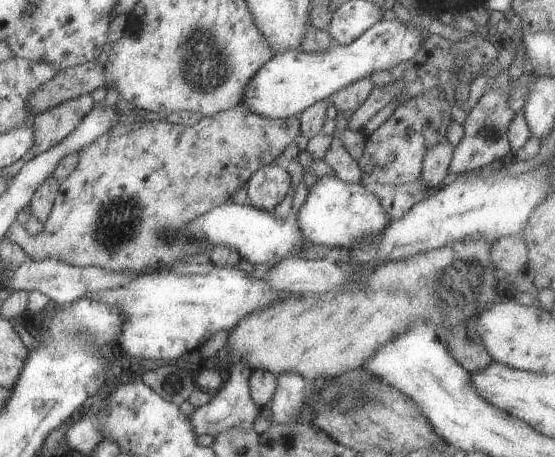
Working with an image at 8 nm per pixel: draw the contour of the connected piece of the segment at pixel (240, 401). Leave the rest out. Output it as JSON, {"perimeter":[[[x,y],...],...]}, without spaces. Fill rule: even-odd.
{"perimeter":[[[238,360],[228,370],[230,377],[228,377],[229,380],[225,383],[225,387],[218,389],[206,405],[195,408],[194,412],[187,417],[197,436],[204,433],[215,436],[220,432],[233,431],[237,428],[248,429],[252,427],[255,417],[264,412],[255,404],[250,393],[251,365],[244,360]]]}

